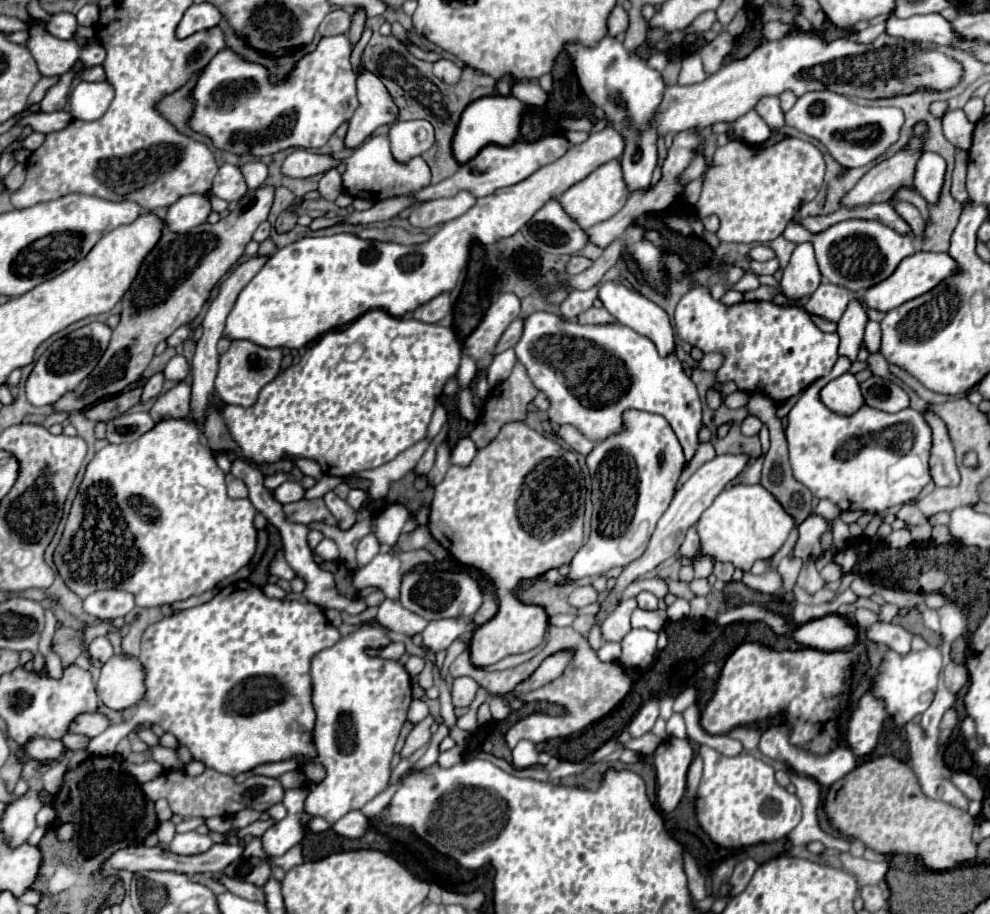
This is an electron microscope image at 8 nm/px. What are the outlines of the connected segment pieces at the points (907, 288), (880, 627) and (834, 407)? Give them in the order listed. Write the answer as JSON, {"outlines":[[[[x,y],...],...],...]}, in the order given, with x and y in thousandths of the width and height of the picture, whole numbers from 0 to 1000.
{"outlines":[[[[926,275],[924,279],[912,283],[908,288],[908,292],[902,296],[900,303],[896,303],[894,307],[878,314],[872,323],[872,332],[878,336],[878,338],[884,338],[884,340],[890,340],[890,342],[896,342],[908,334],[912,334],[914,329],[918,327],[924,327],[932,321],[936,321],[938,316],[942,316],[948,307],[953,307],[955,303],[963,301],[967,296],[967,290],[965,286],[957,279],[957,277],[934,277],[934,275]]],[[[882,682],[876,688],[876,699],[886,701],[886,704],[894,704],[896,708],[900,708],[904,714],[908,717],[916,717],[920,712],[920,693],[914,690],[912,686],[904,684],[904,682]]],[[[852,408],[849,412],[837,417],[827,428],[827,434],[833,445],[837,445],[839,450],[849,452],[849,454],[864,452],[872,443],[868,419],[862,408]]]]}

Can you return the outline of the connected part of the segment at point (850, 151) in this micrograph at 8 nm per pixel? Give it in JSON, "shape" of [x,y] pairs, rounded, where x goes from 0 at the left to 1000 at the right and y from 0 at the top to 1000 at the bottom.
{"shape":[[[821,100],[805,108],[793,124],[793,132],[797,139],[829,154],[837,170],[852,183],[872,183],[906,154],[912,137],[912,121],[904,117],[872,117],[841,100]]]}

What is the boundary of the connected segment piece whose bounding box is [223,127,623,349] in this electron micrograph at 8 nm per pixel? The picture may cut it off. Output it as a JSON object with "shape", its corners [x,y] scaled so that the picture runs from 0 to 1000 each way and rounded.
{"shape":[[[613,139],[609,146],[597,146],[593,154],[575,161],[575,165],[546,185],[542,185],[532,196],[502,207],[500,211],[482,218],[482,222],[466,237],[449,244],[431,266],[425,268],[403,268],[403,266],[385,266],[385,264],[371,264],[355,255],[342,255],[334,259],[306,259],[270,283],[266,294],[252,307],[252,312],[241,321],[237,336],[229,347],[227,369],[231,371],[249,371],[264,380],[290,380],[290,382],[304,382],[306,377],[318,373],[322,367],[342,360],[351,353],[357,353],[365,347],[371,338],[389,338],[397,347],[407,347],[409,342],[417,342],[421,336],[433,332],[437,325],[456,318],[462,310],[466,294],[472,288],[474,272],[478,264],[494,268],[508,259],[516,259],[522,255],[555,218],[569,213],[577,202],[591,196],[597,187],[605,181],[625,174],[629,167],[627,148]]]}

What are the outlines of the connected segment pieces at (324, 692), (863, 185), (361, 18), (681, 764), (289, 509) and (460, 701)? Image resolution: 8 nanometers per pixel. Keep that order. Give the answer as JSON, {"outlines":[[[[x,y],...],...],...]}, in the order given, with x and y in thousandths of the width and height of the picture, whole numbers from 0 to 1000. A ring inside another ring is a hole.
{"outlines":[[[[379,679],[342,699],[314,723],[316,776],[320,782],[314,811],[320,826],[312,835],[326,837],[330,848],[326,854],[312,854],[312,861],[308,861],[312,868],[308,889],[326,894],[334,903],[393,861],[399,813],[415,769],[415,741],[401,723],[377,721],[367,712],[367,708],[383,708],[393,701]]],[[[926,132],[926,135],[922,137],[922,148],[920,148],[916,161],[910,163],[910,165],[906,165],[904,170],[892,174],[890,178],[882,181],[882,183],[870,194],[870,198],[864,202],[864,207],[854,213],[854,220],[852,220],[854,226],[900,220],[908,207],[920,207],[920,205],[922,205],[924,178],[928,176],[928,172],[930,172],[932,165],[934,165],[934,161],[932,161],[932,150],[934,150],[934,146],[936,146],[936,135],[934,135],[934,132]]],[[[367,8],[359,10],[359,14],[357,14],[357,19],[355,19],[355,32],[353,32],[355,49],[359,49],[359,47],[365,43],[367,34],[369,34],[369,23],[371,23],[371,14],[369,14],[369,10],[367,10]]],[[[676,806],[662,826],[664,876],[670,889],[678,889],[694,863],[694,844],[700,833],[700,819],[694,809]]],[[[304,546],[300,550],[290,550],[286,553],[288,563],[296,572],[314,572],[314,570],[328,570],[330,574],[340,574],[338,566],[330,561],[330,555],[324,546]]],[[[462,741],[458,745],[458,754],[456,754],[456,760],[458,760],[458,771],[460,774],[474,774],[480,758],[482,758],[482,745],[478,745],[476,741]]]]}

